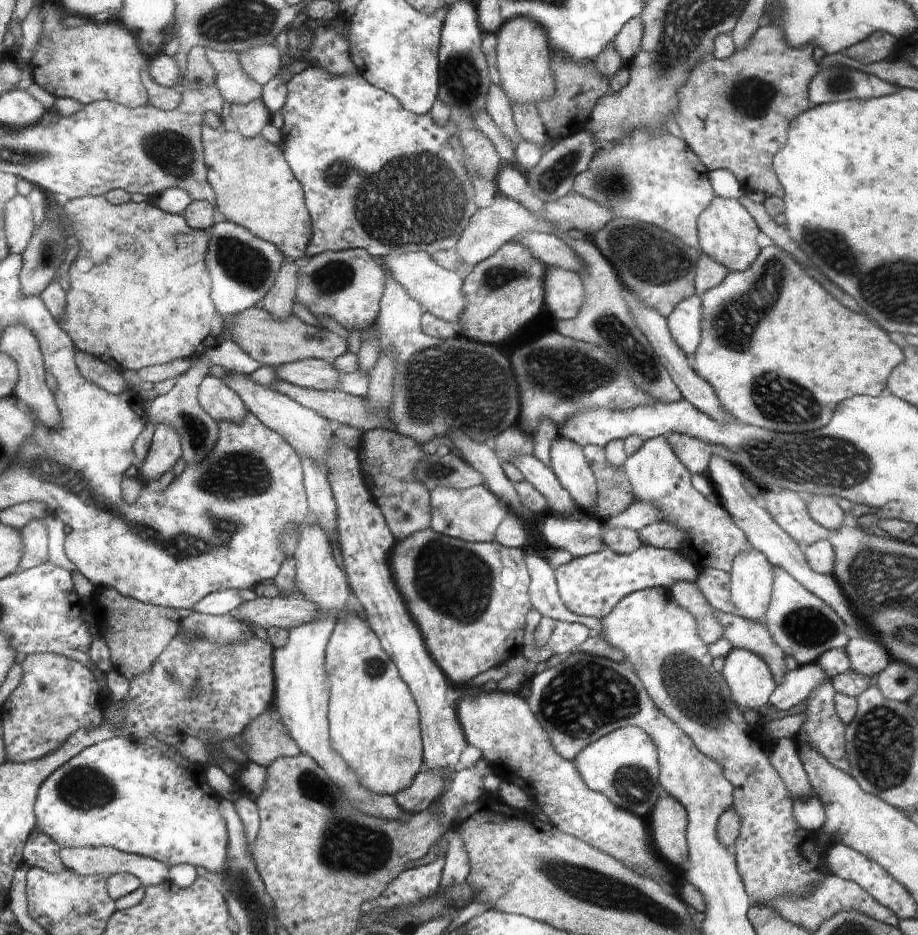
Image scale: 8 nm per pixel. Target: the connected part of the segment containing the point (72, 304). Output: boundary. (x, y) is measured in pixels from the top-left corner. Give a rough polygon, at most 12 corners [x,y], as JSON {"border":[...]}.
{"border":[[66,200],[63,328],[118,370],[226,338],[211,231]]}

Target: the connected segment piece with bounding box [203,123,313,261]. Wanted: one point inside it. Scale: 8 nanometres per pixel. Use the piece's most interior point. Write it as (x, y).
(256, 189)

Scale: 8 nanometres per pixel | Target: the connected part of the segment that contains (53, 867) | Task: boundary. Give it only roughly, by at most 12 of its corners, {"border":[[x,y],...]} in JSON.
{"border":[[37,832],[26,842],[31,867],[62,873],[61,846]]}

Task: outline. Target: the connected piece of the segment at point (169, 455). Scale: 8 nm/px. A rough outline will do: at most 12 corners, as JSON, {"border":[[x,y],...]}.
{"border":[[158,423],[150,454],[139,465],[146,483],[158,484],[184,453],[183,436]]}

